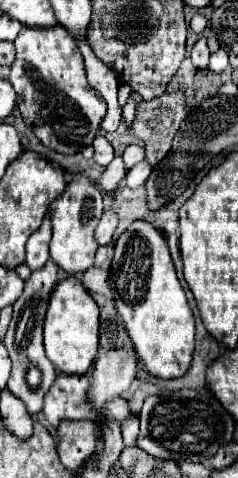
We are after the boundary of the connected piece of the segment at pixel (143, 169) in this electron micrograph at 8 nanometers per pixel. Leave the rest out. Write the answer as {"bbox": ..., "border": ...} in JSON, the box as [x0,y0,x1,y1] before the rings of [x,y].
{"bbox":[126,159,152,189],"border":[[[146,159],[140,161],[138,165],[134,165],[134,167],[126,173],[126,185],[132,187],[132,189],[144,185],[146,179],[148,179],[148,175],[150,175],[150,171],[152,171],[152,165],[148,165]]]}

